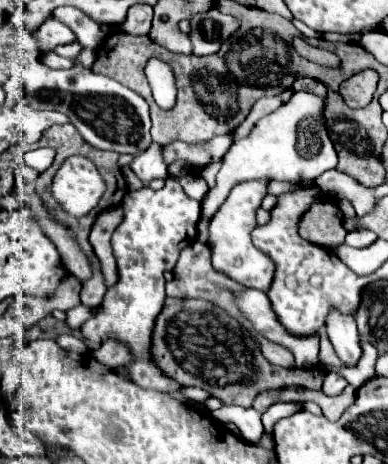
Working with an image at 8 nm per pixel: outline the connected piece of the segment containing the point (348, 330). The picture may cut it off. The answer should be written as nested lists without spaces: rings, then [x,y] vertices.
[[[330,308],[324,328],[326,328],[326,334],[328,334],[336,354],[342,358],[342,362],[346,366],[354,366],[362,354],[360,334],[356,330],[354,318],[336,308]]]

